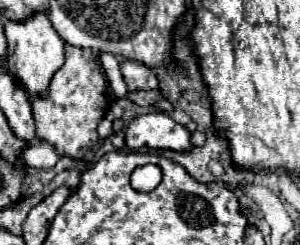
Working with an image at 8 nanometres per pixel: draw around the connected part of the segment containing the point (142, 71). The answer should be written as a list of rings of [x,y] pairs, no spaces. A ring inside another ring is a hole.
[[[123,61],[121,63],[121,73],[125,77],[125,83],[127,83],[129,91],[157,89],[155,75],[149,71],[147,65],[143,65],[139,61]]]

